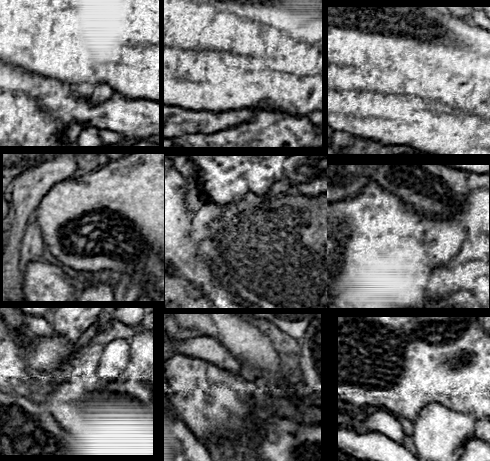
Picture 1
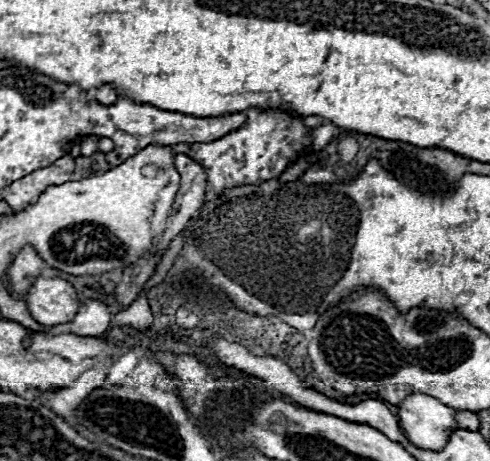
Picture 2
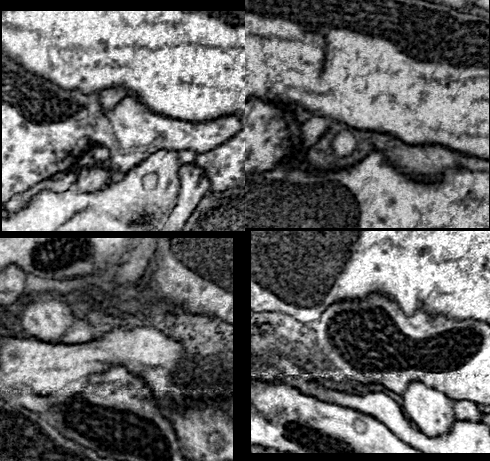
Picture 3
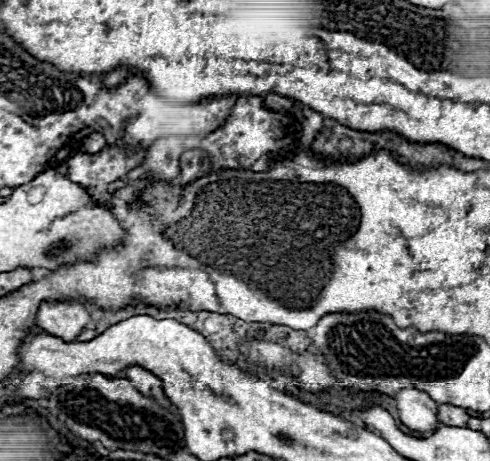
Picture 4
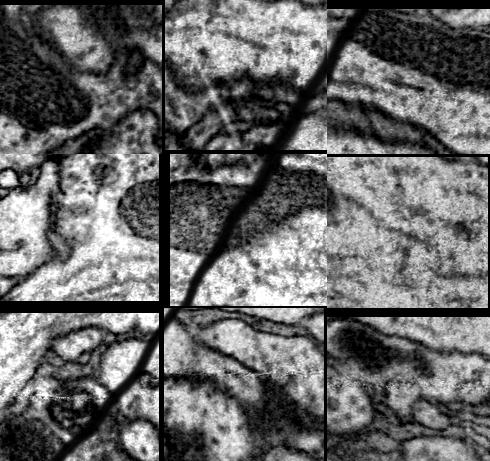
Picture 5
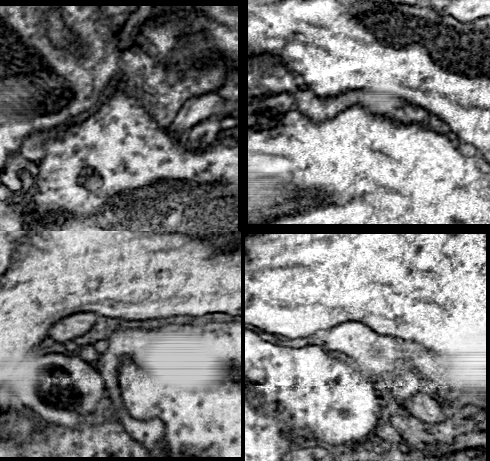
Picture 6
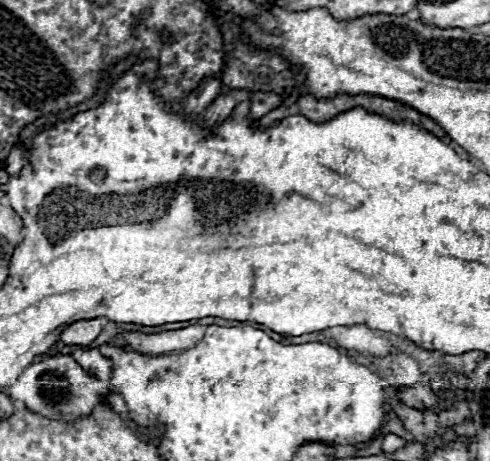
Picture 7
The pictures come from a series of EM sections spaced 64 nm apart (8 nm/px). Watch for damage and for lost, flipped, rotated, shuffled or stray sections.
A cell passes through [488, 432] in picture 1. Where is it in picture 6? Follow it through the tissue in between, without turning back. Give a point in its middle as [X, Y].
[422, 406]

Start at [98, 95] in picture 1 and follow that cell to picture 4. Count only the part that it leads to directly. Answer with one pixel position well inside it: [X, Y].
[117, 78]

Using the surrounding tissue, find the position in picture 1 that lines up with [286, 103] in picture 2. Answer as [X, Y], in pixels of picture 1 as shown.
[281, 96]

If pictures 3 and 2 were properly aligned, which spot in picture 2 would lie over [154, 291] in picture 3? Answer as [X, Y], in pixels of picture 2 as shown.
[166, 284]

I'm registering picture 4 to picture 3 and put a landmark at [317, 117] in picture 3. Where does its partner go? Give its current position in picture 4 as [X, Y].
[319, 120]

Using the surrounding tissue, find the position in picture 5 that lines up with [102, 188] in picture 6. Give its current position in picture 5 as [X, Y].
[116, 183]

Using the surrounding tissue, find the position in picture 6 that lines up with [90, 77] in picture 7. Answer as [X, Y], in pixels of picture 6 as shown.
[82, 83]

